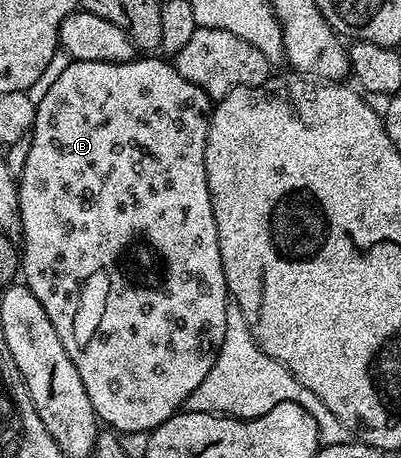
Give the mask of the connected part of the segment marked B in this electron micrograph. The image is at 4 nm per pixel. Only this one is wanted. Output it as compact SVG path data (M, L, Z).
M138 56L133 62L75 62L71 60L60 72L56 84L44 92L44 100L36 103L38 111L34 117L34 128L31 133L31 147L28 158L24 163L23 172L17 175L18 195L20 196L20 220L22 221L22 237L20 239L20 274L24 279L24 285L44 304L44 312L48 312L48 320L52 320L52 328L56 328L56 336L60 336L60 344L64 344L64 352L76 364L76 372L80 372L80 380L84 380L84 388L88 392L88 400L92 400L94 411L98 413L99 419L109 429L125 434L146 434L156 429L164 420L171 418L173 414L179 413L185 407L188 396L200 388L204 376L212 368L214 361L218 359L218 350L222 347L225 339L226 321L228 320L228 291L224 280L224 268L220 264L220 240L216 232L216 216L212 212L212 200L208 192L208 176L206 175L206 141L208 140L208 128L210 127L209 113L212 109L211 99L196 84L184 80L180 72L169 61L158 56Z

